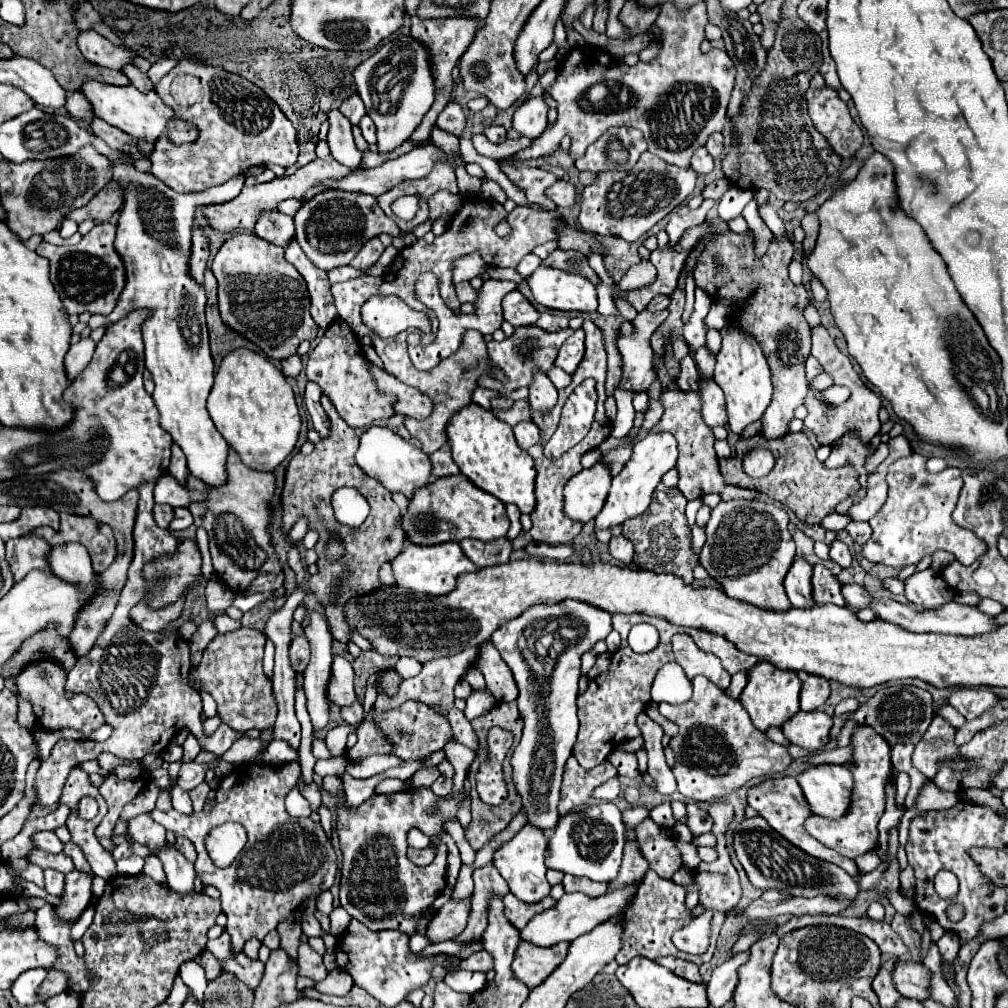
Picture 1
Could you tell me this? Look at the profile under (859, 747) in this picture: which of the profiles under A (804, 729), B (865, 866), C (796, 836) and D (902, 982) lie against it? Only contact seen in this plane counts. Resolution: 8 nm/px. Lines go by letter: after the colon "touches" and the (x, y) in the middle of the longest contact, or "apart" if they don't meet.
A: apart
B: touches (863, 853)
C: touches (823, 843)
D: apart

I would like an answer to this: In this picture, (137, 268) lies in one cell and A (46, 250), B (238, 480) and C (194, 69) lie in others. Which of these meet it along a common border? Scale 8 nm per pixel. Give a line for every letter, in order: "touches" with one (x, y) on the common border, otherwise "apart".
A: touches (124, 275)
B: touches (210, 484)
C: touches (191, 192)

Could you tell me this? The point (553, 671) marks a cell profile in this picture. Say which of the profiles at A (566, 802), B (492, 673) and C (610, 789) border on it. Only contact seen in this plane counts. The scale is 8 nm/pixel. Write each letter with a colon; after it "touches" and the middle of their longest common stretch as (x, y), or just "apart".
A: touches (560, 785)
B: touches (506, 665)
C: apart

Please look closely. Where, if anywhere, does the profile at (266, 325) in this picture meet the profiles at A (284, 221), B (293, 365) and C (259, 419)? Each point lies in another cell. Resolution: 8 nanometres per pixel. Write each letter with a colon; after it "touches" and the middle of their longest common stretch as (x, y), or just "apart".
A: touches (267, 240)
B: touches (288, 356)
C: touches (263, 353)

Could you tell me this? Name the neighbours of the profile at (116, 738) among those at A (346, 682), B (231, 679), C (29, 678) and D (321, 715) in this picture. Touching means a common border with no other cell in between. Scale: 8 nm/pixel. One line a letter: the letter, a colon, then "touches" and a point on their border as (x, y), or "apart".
A: apart
B: touches (232, 728)
C: touches (86, 695)
D: apart

